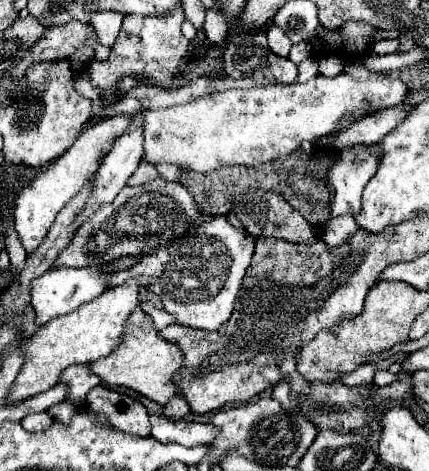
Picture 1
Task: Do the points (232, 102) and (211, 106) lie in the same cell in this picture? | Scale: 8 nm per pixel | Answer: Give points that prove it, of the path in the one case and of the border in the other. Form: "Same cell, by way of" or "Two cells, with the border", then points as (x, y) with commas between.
Same cell, by way of (222, 105)

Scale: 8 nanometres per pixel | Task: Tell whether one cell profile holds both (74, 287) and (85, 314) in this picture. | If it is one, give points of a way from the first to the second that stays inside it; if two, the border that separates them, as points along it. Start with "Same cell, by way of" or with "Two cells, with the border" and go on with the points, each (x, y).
Two cells, with the border (37, 330), (40, 330), (54, 317), (67, 315), (78, 309), (80, 305), (93, 301), (96, 297), (102, 295), (104, 291), (111, 288), (111, 286)

